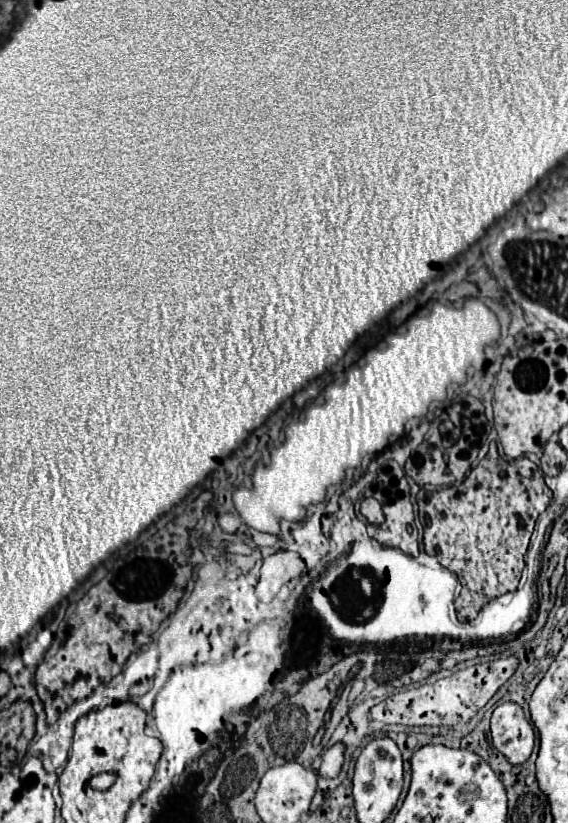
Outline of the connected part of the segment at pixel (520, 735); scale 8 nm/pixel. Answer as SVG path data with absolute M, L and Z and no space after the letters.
M503 702L493 710L491 738L493 748L503 754L511 764L523 764L531 756L535 732L525 720L521 706L513 702Z

